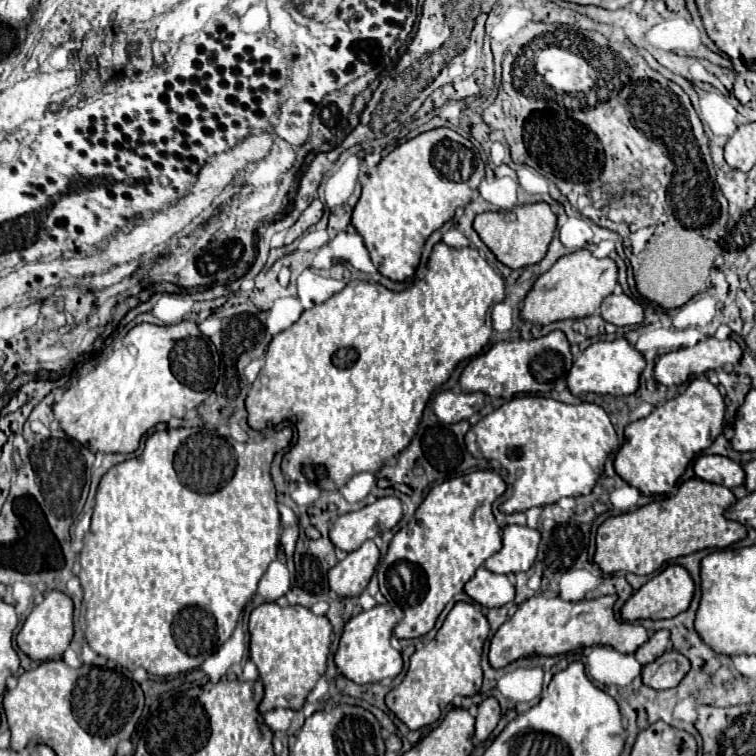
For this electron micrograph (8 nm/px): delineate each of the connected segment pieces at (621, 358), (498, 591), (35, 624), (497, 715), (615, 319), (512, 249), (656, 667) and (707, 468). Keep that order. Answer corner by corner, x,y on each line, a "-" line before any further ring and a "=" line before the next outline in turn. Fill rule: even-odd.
625,338
617,340
601,340
591,346
587,346
581,356
573,362
573,368
567,374
567,386
571,394
581,392
595,392
595,394
613,394
613,396
625,396
635,394
639,388
639,376
645,368
645,358
639,350
635,350
=
485,566
477,568
475,576
465,584
465,592
487,608
497,608
507,602
513,602
515,586
509,582
505,574
495,574
=
47,592
45,600
35,606
17,634
17,646
33,660
51,660
63,656
73,638
73,602
63,592
=
485,698
479,704
479,712
477,712
477,722
475,722
475,738
479,742
483,742
499,724
501,720
501,706
497,702
497,698
=
611,294
601,304
603,320
615,326
629,326
643,322
643,306
629,298
627,294
=
547,202
521,204
515,220
507,220
505,212
483,212
477,214
473,226
479,238
489,246
489,250
497,256
499,262
503,262
509,268
525,268
537,264
545,256
557,226
557,214
551,210
=
669,650
663,656
659,656
655,662
647,664
643,668
643,684
655,690
665,690
665,688
675,688
683,676
689,672
691,662
679,654
677,650
=
703,454
695,460
695,476
713,484
723,484
727,488
735,488
745,482
745,472
741,464
713,454

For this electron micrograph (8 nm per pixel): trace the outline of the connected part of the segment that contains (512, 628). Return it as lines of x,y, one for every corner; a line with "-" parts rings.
537,594
527,602
523,602
517,608
517,612
495,632
495,636
491,638
489,662
493,668
503,668
523,656
531,654
557,656
597,644
611,646
623,654
635,654
635,650
643,642
647,642
649,634
641,624
619,622
613,612
615,602
617,602
615,594
579,602
567,602
551,594

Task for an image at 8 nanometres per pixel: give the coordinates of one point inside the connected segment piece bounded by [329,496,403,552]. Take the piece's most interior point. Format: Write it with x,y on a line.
349,531

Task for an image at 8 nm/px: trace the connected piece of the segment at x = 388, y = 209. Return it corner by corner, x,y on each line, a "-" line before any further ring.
435,128
423,132
411,138
409,142
397,146
393,152
389,152
379,162
377,170
369,174
369,180
363,184
361,198
353,210
353,226
363,236
365,246
377,270
383,276
397,282
413,278
421,260
421,248
425,240
447,220
451,220
459,206
465,206
473,198
473,186
475,186
473,182
479,184
481,178
483,178
483,162
479,150
469,138
461,136
451,128

